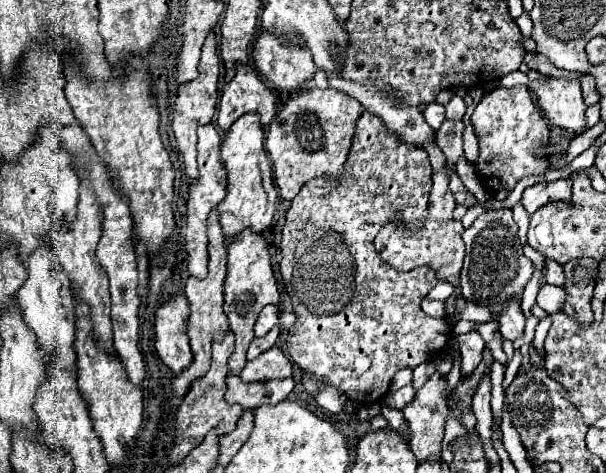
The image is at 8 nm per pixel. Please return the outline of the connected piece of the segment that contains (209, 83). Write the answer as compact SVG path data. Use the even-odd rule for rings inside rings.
M211 33L203 45L203 53L201 53L201 63L199 63L199 77L193 79L193 83L185 83L183 85L183 105L179 105L179 99L175 99L175 115L171 121L175 139L177 139L177 147L183 155L185 161L185 173L189 179L197 179L197 127L199 125L207 125L213 121L215 115L215 105L218 104L218 88L219 75L221 75L221 67L219 67L219 57L217 57L217 39L215 33Z

